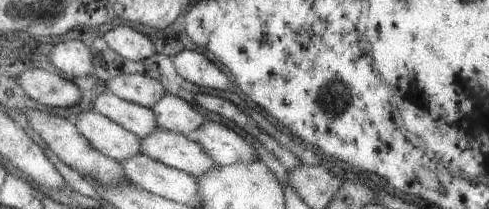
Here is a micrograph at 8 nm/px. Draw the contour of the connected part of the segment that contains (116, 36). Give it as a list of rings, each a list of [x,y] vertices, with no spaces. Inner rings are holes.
[[[132,27],[112,29],[110,33],[106,33],[106,41],[114,51],[129,60],[142,61],[156,53],[156,45],[152,43],[152,39]]]

